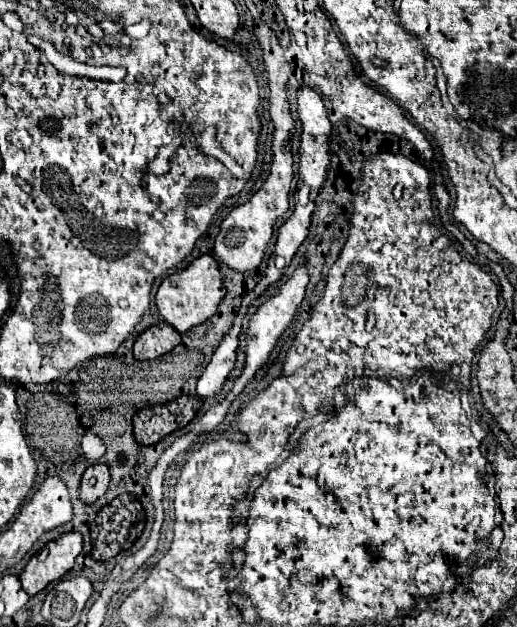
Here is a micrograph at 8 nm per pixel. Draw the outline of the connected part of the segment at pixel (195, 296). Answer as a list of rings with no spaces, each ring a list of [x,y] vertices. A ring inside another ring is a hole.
[[[202,254],[200,258],[192,260],[186,268],[182,268],[176,274],[170,274],[166,280],[162,280],[162,284],[156,292],[156,308],[170,326],[174,326],[180,334],[184,334],[192,326],[198,326],[198,324],[206,322],[210,316],[214,316],[224,294],[226,294],[226,288],[222,284],[222,274],[218,270],[218,262],[210,254]]]

